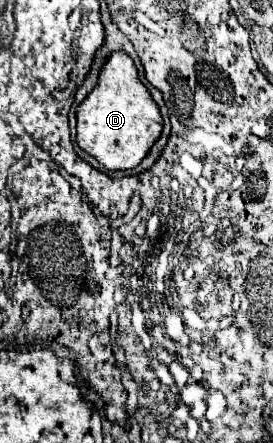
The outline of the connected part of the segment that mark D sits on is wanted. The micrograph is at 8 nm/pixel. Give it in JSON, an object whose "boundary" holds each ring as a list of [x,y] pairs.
{"boundary":[[[124,52],[108,54],[94,90],[78,104],[78,146],[108,170],[132,170],[148,154],[162,132],[162,116],[150,92],[138,78],[138,70]]]}

